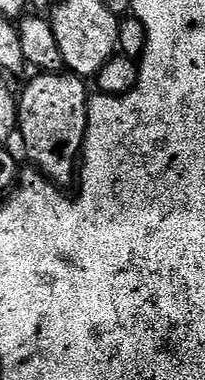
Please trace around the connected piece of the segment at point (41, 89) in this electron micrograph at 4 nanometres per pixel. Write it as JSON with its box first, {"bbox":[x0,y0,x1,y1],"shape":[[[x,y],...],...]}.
{"bbox":[18,72,88,188],"shape":[[[69,72],[33,75],[35,78],[23,88],[18,98],[18,128],[26,154],[31,158],[33,169],[45,176],[50,183],[59,188],[75,185],[76,171],[82,145],[86,139],[88,124],[87,83],[78,75]]]}

